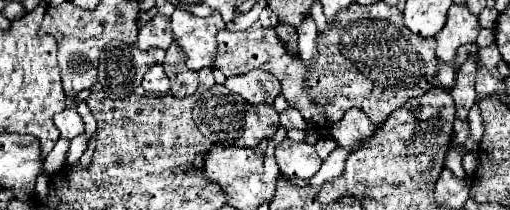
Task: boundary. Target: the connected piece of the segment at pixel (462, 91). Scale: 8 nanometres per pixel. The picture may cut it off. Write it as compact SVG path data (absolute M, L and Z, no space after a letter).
M470 58L460 66L460 72L456 74L458 80L454 88L450 90L454 102L456 102L456 118L466 120L468 110L476 104L476 92L474 92L474 80L476 80L476 64L478 58Z

